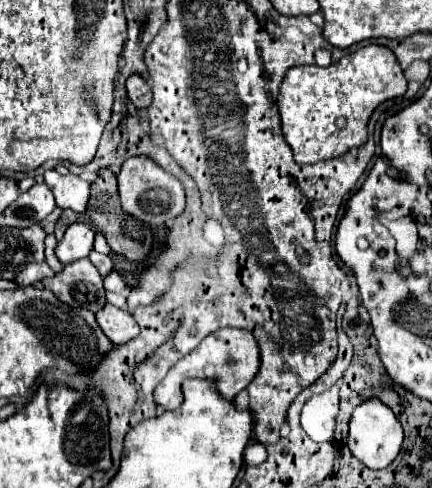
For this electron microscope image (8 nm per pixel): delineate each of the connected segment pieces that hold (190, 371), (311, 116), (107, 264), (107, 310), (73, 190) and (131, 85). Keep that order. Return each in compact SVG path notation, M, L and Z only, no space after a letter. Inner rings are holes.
M225 327L225 329L219 329L211 335L207 335L189 355L179 359L169 369L167 377L157 385L153 397L159 407L163 407L165 411L173 411L183 401L181 385L185 379L209 379L209 381L217 383L219 395L223 395L223 399L231 401L241 389L245 389L253 381L257 369L259 369L259 347L257 347L257 341L253 339L253 335L243 329Z
M367 45L363 49L357 49L351 55L341 57L339 61L331 63L329 67L321 69L317 65L299 65L291 67L287 75L283 77L279 97L277 97L277 107L281 111L281 127L283 127L283 137L293 149L293 157L299 165L309 165L317 163L329 157L339 157L347 153L353 147L361 147L367 141L367 121L375 107L387 99L401 97L407 91L407 79L403 75L403 69L393 55L389 47L381 45ZM343 119L343 127L337 123Z
M91 251L89 259L91 259L91 263L97 267L97 271L99 271L103 277L113 269L113 261L111 261L109 255L101 255L101 253L97 253L97 251Z
M105 303L99 309L99 313L95 313L95 317L97 317L97 323L99 323L101 331L115 345L117 343L127 343L129 339L137 337L137 333L139 333L139 327L137 327L135 319L127 311L119 309L119 307L111 305L111 303Z
M45 171L45 183L53 191L61 209L85 211L89 199L89 183L75 175L59 175L57 171Z
M131 75L127 79L127 97L135 107L149 107L151 103L151 87L139 75Z

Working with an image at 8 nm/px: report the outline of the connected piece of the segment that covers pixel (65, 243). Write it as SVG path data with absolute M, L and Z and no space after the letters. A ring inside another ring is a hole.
M73 223L67 227L63 239L55 247L55 255L61 263L71 263L77 259L83 259L93 249L95 231L85 223Z

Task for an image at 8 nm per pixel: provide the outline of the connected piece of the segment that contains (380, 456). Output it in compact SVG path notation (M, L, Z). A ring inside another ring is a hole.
M369 399L361 405L355 407L351 421L349 421L349 435L347 435L347 445L351 453L369 469L379 471L383 467L389 467L393 459L401 451L401 441L403 441L403 429L393 415L393 411L383 405L379 399Z

